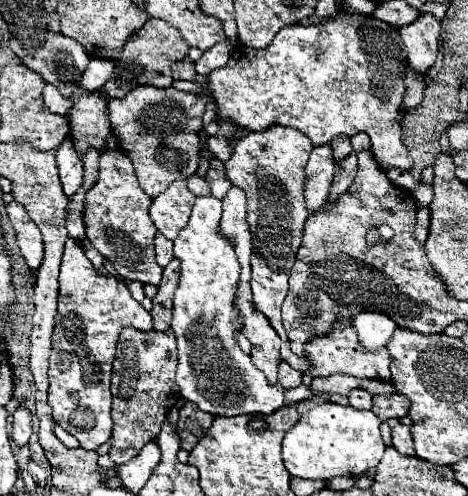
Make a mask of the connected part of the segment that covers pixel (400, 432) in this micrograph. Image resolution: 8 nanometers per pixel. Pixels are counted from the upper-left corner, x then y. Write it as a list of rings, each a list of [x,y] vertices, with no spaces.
[[[399,423],[392,428],[392,447],[402,455],[416,455],[409,426]]]

